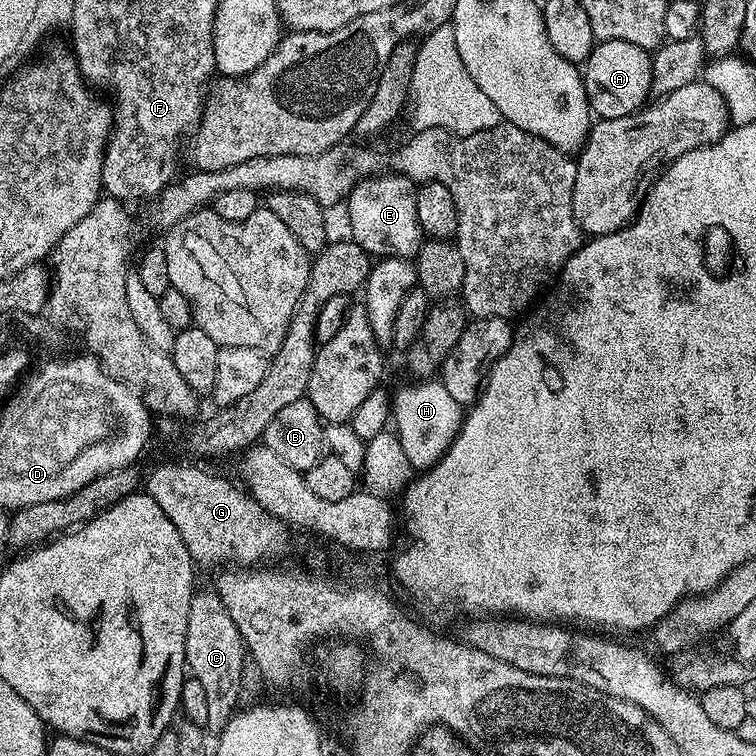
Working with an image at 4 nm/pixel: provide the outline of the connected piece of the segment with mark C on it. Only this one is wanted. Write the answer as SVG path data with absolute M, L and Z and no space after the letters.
M213 591L193 593L186 624L184 660L191 677L201 683L205 690L205 703L208 707L205 731L209 735L217 736L237 711L244 660L246 664L246 649L234 620Z

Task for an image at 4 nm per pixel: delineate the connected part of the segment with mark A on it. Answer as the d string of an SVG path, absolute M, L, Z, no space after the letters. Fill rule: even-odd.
M601 40L583 61L582 75L588 105L601 120L622 118L640 111L652 96L652 62L649 49L634 46L634 42Z

